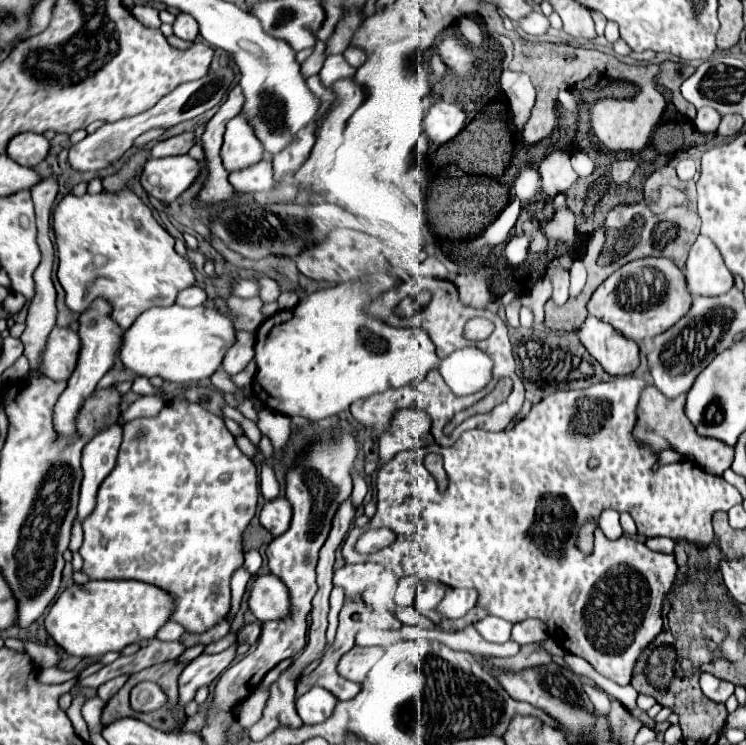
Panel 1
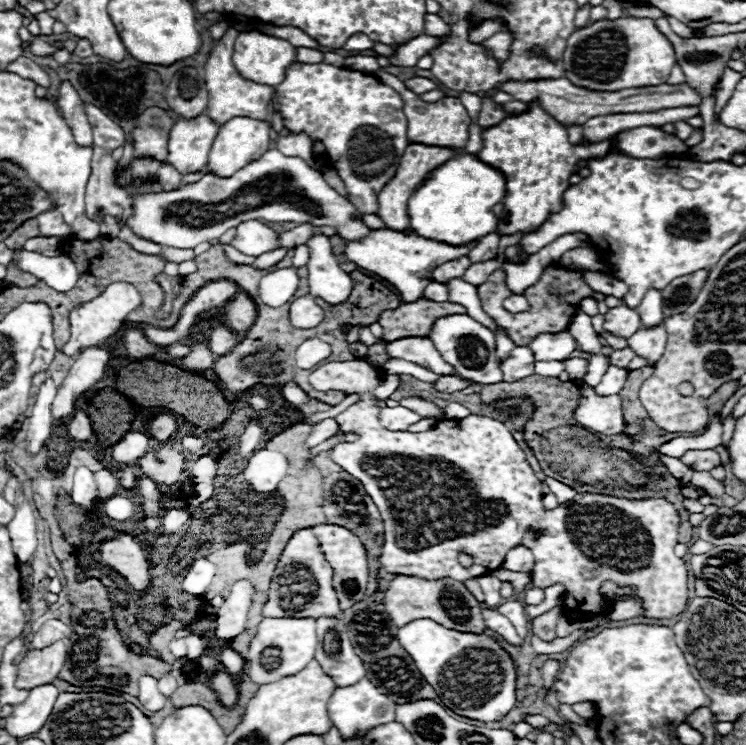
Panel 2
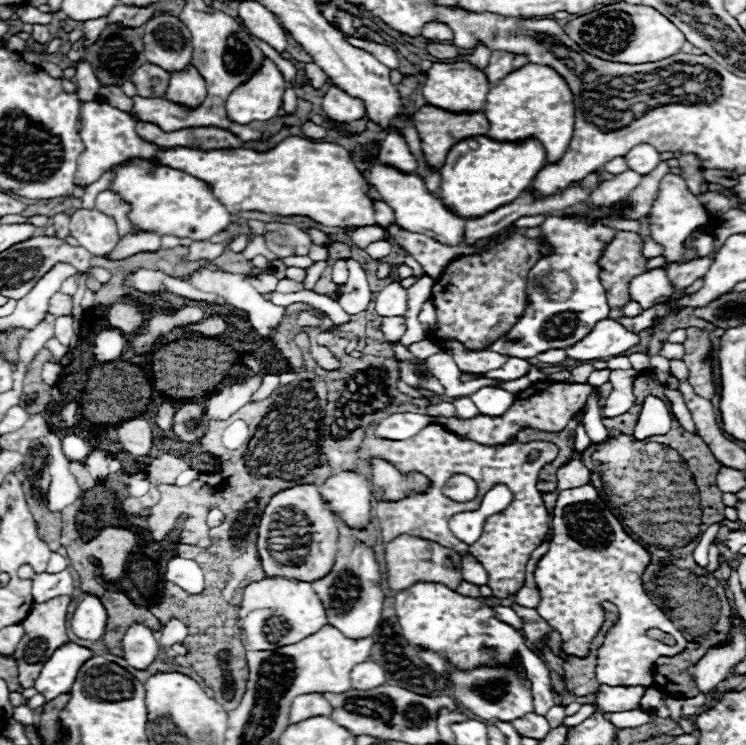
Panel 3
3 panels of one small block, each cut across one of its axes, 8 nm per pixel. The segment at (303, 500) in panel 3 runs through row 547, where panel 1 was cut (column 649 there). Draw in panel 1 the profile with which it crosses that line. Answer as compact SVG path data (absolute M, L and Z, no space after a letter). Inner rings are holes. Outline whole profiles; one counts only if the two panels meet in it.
M662 256L660 258L640 258L640 260L628 262L626 266L616 270L610 278L606 278L604 284L598 286L598 290L592 294L592 298L588 302L588 312L592 316L596 316L602 322L612 324L618 332L622 332L624 336L628 336L636 342L640 342L644 338L654 338L654 336L666 332L680 318L684 318L690 308L692 308L692 294L686 286L684 272L674 264L674 260L662 258Z

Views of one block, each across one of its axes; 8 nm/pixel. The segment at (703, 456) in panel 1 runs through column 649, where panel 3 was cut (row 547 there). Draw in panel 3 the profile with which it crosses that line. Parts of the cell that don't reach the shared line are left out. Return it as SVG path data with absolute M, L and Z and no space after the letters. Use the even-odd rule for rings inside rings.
M398 536L392 544L386 546L386 582L388 588L392 592L400 592L400 590L408 590L418 582L436 582L436 584L444 584L452 590L456 590L460 586L460 582L464 580L462 576L462 556L450 548L444 548L436 542L428 542L428 540L420 540L414 536Z

